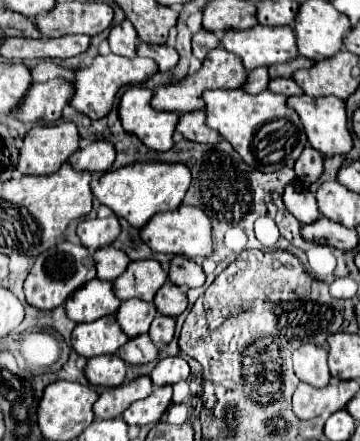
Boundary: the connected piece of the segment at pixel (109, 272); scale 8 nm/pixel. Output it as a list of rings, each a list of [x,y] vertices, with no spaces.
[[[111,245],[97,249],[93,253],[93,259],[95,259],[95,267],[97,267],[97,277],[107,279],[107,281],[117,279],[129,265],[129,257]]]

